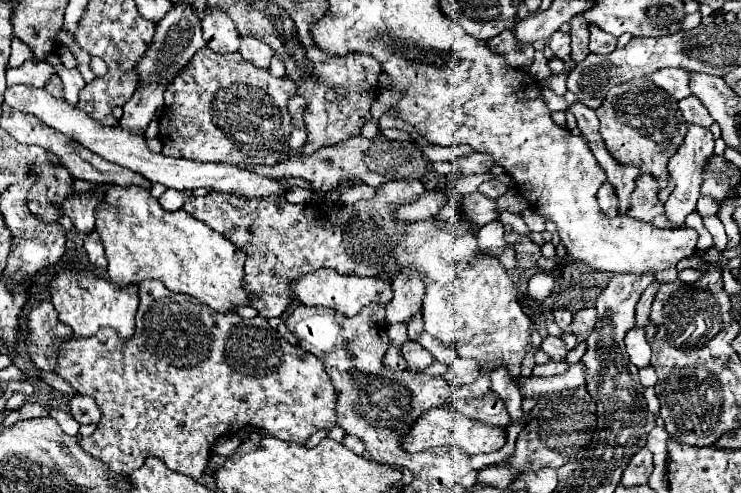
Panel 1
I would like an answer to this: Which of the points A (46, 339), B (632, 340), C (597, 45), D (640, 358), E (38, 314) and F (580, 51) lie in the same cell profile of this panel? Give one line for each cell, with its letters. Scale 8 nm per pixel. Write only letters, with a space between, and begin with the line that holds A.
A E
B D
C
F

